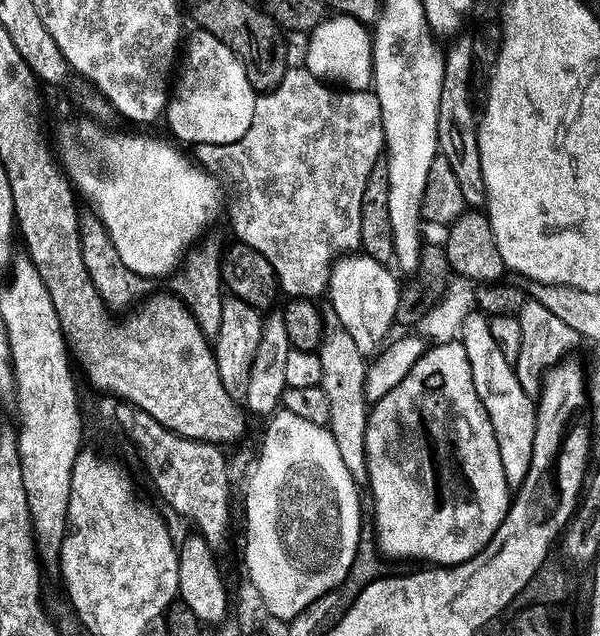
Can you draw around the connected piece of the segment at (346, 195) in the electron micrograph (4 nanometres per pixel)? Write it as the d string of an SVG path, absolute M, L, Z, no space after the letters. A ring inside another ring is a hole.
M303 65L289 66L281 83L267 94L257 94L254 105L254 121L250 121L250 129L236 143L226 145L210 145L197 143L193 148L195 160L209 172L219 172L221 176L232 182L232 227L236 230L235 238L256 250L270 263L279 283L279 290L293 299L315 300L316 295L323 296L328 289L328 278L332 272L332 264L337 259L361 250L360 234L362 233L362 197L366 192L366 183L370 178L374 165L385 154L384 130L382 129L382 109L378 105L375 94L371 90L349 91L333 89L327 82L315 79Z

